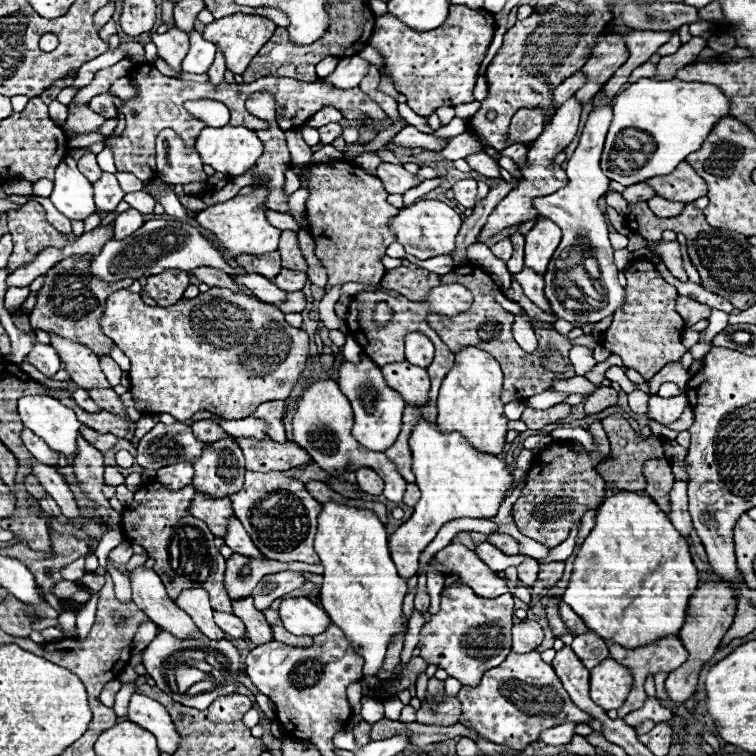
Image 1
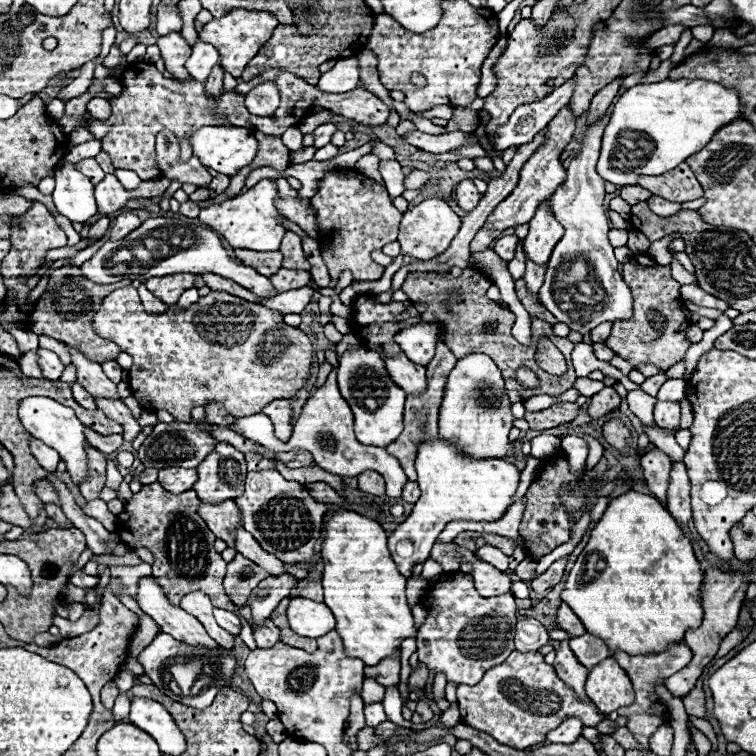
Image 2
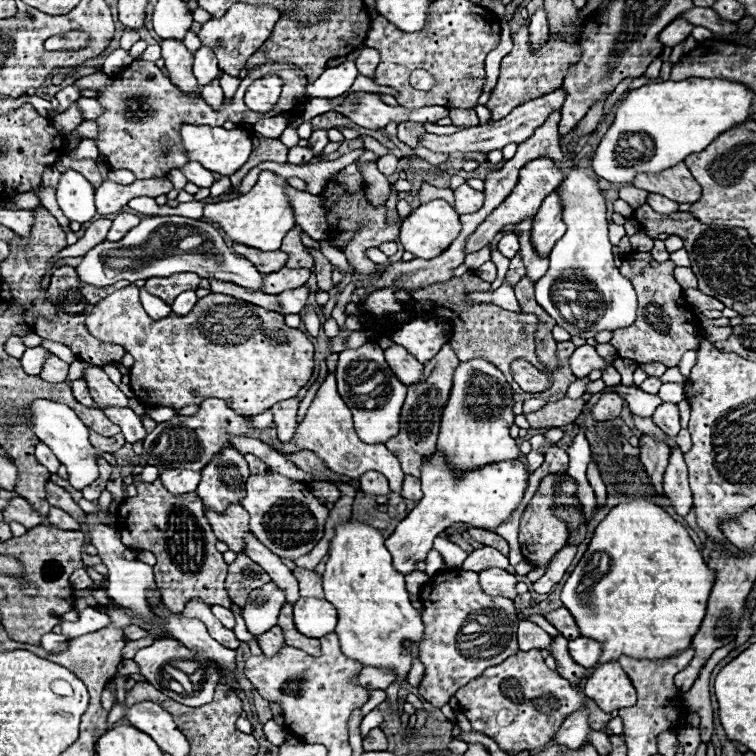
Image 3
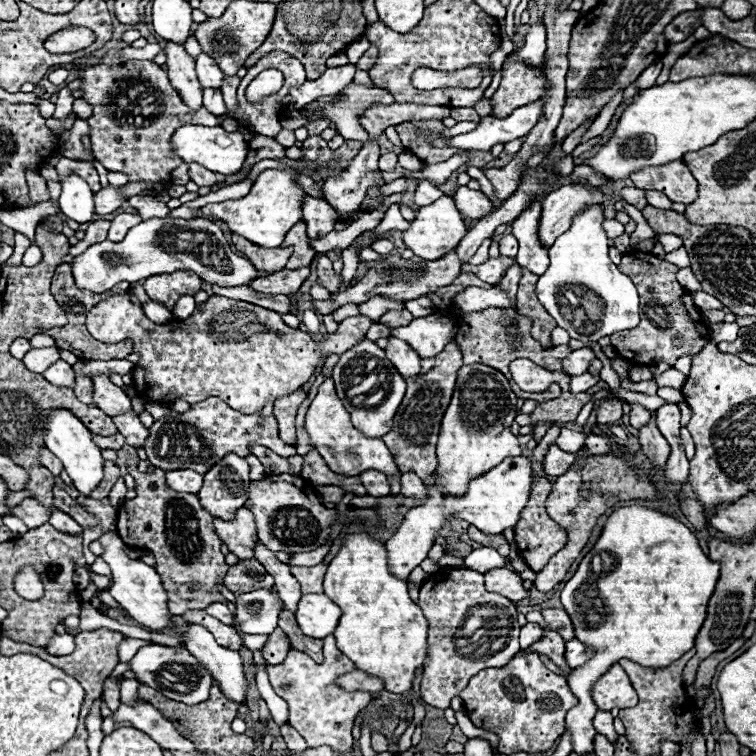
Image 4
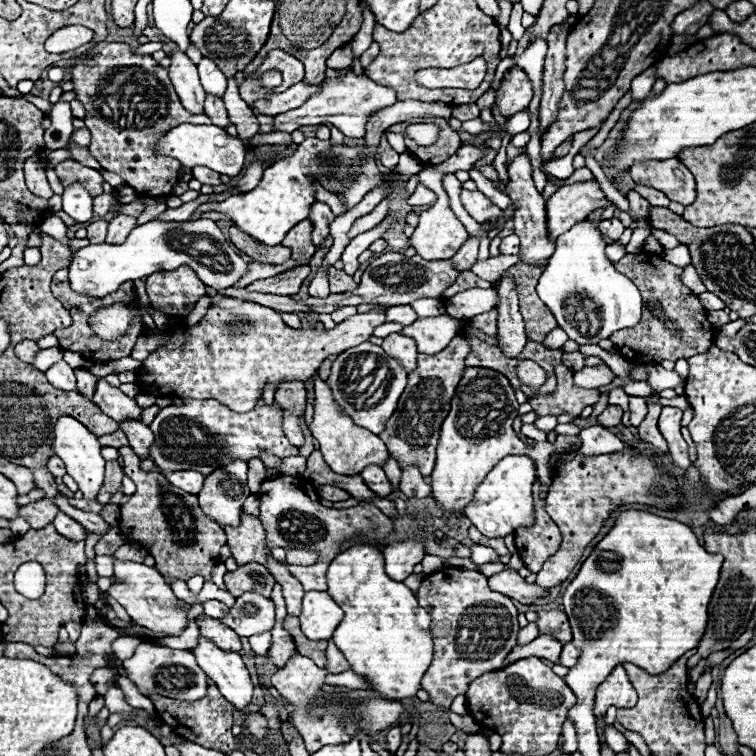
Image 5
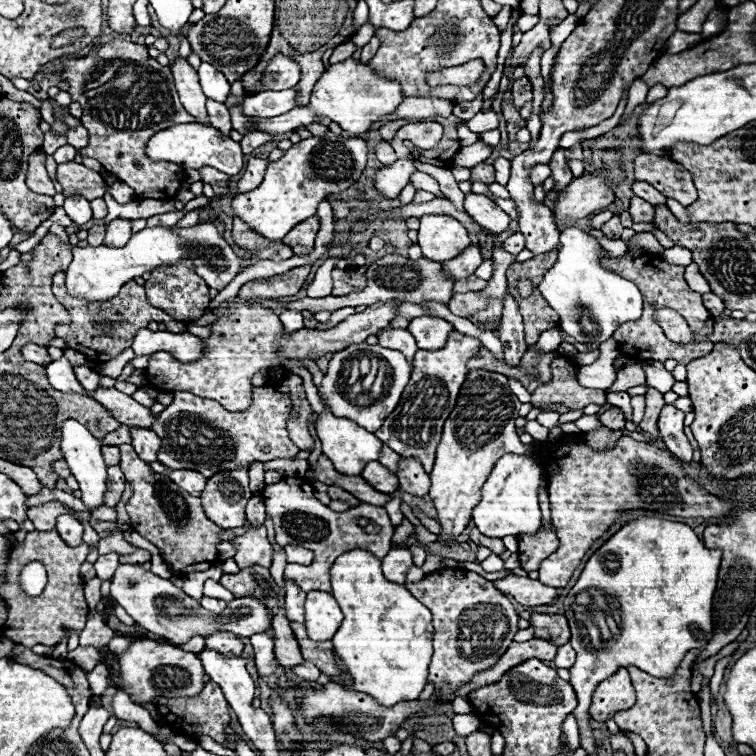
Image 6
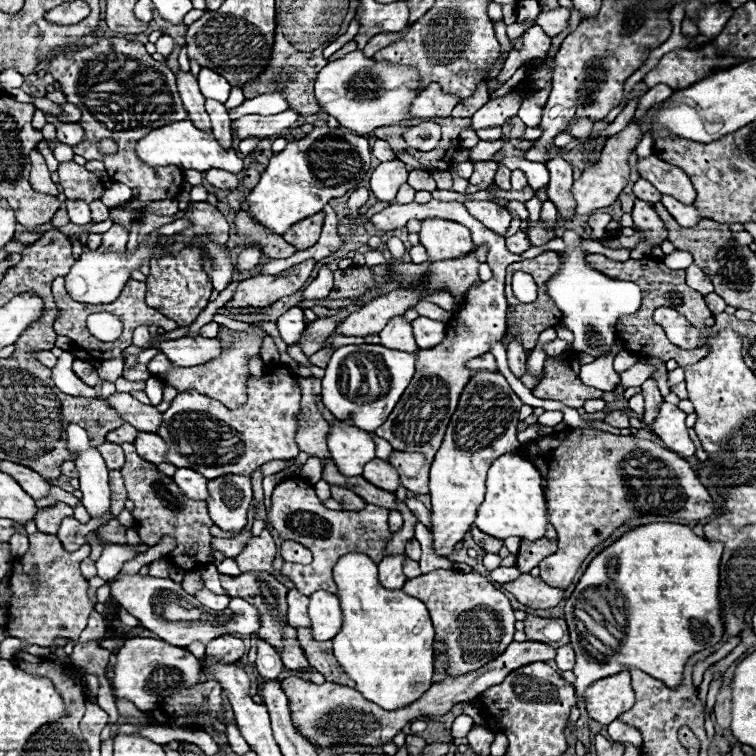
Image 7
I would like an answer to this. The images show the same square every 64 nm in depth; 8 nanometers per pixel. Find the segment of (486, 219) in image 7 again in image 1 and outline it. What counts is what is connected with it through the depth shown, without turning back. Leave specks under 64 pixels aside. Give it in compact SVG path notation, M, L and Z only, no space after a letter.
M460 180L452 186L454 200L464 208L474 208L476 202L476 180Z

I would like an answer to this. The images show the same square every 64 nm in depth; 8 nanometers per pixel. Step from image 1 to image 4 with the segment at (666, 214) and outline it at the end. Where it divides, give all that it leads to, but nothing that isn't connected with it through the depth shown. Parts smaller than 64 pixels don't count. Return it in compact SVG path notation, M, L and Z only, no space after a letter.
M646 190L646 200L650 206L660 208L660 210L670 210L672 208L672 200L668 200L664 194L654 192L654 190Z

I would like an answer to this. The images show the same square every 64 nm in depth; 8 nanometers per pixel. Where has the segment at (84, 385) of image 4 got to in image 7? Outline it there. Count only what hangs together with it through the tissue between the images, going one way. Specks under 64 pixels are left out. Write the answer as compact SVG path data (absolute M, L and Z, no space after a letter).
M74 360L74 372L80 380L84 380L84 384L88 386L98 386L100 378L96 374L96 368L90 366L88 362L82 362L82 360Z

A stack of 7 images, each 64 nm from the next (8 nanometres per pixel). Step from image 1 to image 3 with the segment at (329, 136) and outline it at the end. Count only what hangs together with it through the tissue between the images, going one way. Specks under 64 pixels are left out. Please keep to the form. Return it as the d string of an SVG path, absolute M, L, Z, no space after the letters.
M314 130L308 142L310 142L310 148L314 150L314 156L318 156L318 154L324 150L324 146L330 142L330 140L328 140L326 130Z

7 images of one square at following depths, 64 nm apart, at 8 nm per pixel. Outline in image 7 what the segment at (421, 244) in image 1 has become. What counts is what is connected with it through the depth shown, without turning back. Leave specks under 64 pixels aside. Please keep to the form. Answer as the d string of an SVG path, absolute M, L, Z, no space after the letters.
M426 218L420 228L420 244L426 248L432 262L460 258L476 246L470 240L470 230L458 222L444 218Z

